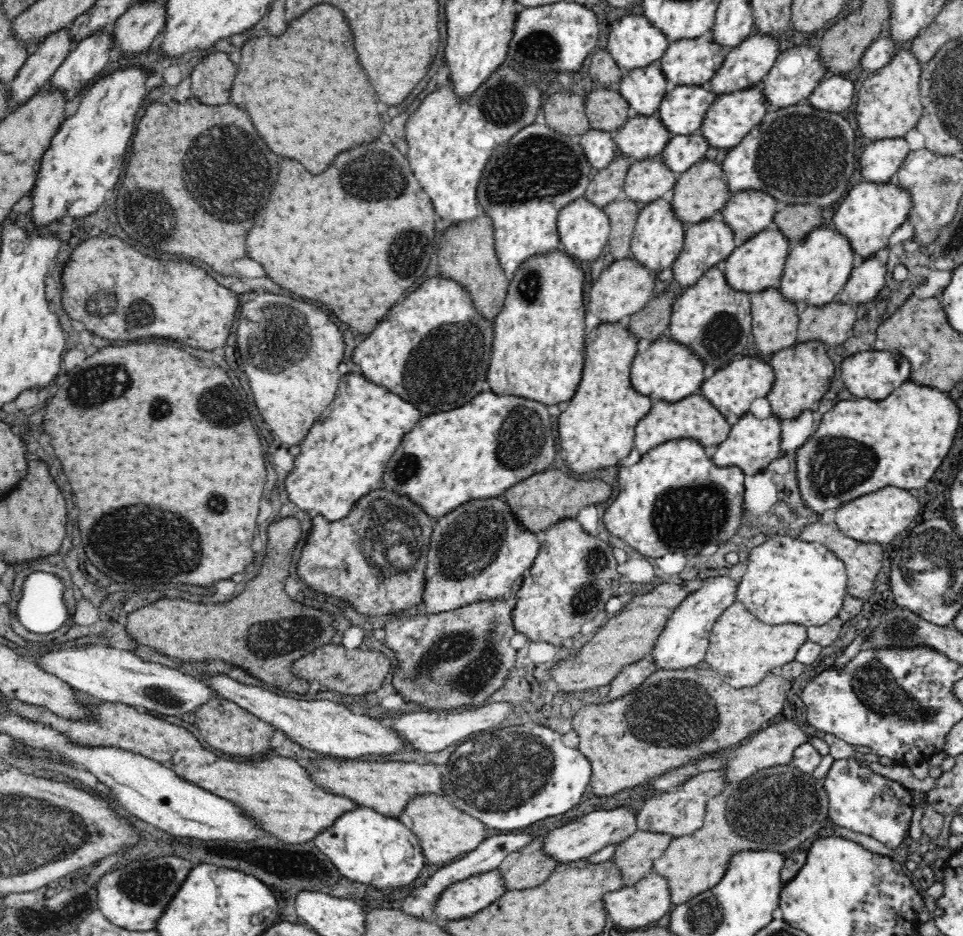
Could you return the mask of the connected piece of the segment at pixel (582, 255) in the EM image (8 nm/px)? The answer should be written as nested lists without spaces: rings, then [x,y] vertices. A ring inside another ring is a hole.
[[[585,195],[573,199],[557,216],[560,242],[564,250],[580,262],[594,262],[606,246],[611,231],[607,214]]]

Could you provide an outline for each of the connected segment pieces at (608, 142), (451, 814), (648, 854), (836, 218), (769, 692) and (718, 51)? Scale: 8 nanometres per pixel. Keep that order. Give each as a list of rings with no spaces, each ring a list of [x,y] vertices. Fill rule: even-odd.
[[[592,127],[577,139],[588,162],[596,170],[606,168],[618,153],[615,139],[610,131]]]
[[[434,792],[418,793],[410,797],[399,819],[418,837],[424,858],[430,865],[442,866],[456,861],[478,848],[486,839],[482,821],[458,809],[446,796]]]
[[[637,829],[631,837],[616,845],[609,862],[617,866],[622,886],[632,886],[653,872],[654,860],[660,858],[672,839],[664,833],[646,833]]]
[[[862,182],[850,188],[844,202],[836,208],[831,221],[835,222],[837,229],[851,241],[854,252],[868,260],[878,250],[891,246],[890,236],[904,220],[909,218],[912,208],[911,195],[901,184],[892,185],[892,182]]]
[[[704,666],[665,667],[664,670],[657,669],[636,689],[608,701],[608,704],[588,704],[581,707],[575,712],[571,726],[580,739],[577,749],[588,758],[592,767],[589,785],[598,797],[610,797],[624,788],[643,785],[651,778],[655,779],[688,761],[716,754],[721,748],[733,744],[737,745],[756,733],[764,722],[773,723],[779,719],[784,708],[786,685],[784,676],[778,671],[767,673],[754,686],[737,689],[722,681],[712,669],[704,669]]]
[[[698,35],[670,43],[658,64],[667,76],[669,87],[680,84],[702,86],[719,72],[729,52],[728,47],[720,46],[714,38]]]

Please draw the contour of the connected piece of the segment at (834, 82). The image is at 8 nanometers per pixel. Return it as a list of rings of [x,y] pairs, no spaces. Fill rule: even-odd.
[[[832,75],[823,79],[808,98],[812,107],[836,113],[847,110],[854,100],[855,85],[844,77]]]

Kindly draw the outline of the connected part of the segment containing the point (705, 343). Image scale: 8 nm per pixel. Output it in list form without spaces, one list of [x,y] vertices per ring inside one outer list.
[[[722,265],[709,267],[692,286],[687,287],[682,294],[675,298],[672,305],[669,329],[667,334],[679,342],[688,343],[706,362],[706,368],[712,368],[712,372],[720,370],[734,355],[744,354],[744,348],[748,346],[748,338],[752,329],[751,300],[749,293],[743,290],[735,290],[727,282],[727,277]]]

